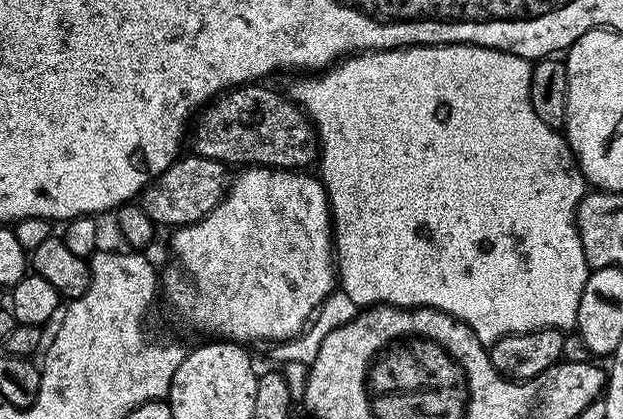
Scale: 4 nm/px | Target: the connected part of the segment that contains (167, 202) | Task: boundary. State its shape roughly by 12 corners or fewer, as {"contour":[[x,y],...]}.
{"contour":[[176,157],[141,190],[144,212],[170,228],[209,216],[228,167]]}

